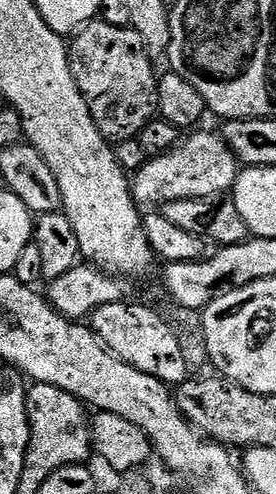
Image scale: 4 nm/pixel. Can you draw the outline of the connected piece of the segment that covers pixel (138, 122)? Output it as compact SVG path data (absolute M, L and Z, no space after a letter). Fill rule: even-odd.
M94 20L76 35L77 47L71 50L71 65L77 87L85 96L89 114L101 135L110 143L136 139L158 113L158 75L153 75L154 59L145 51L143 36L129 26L112 26Z

